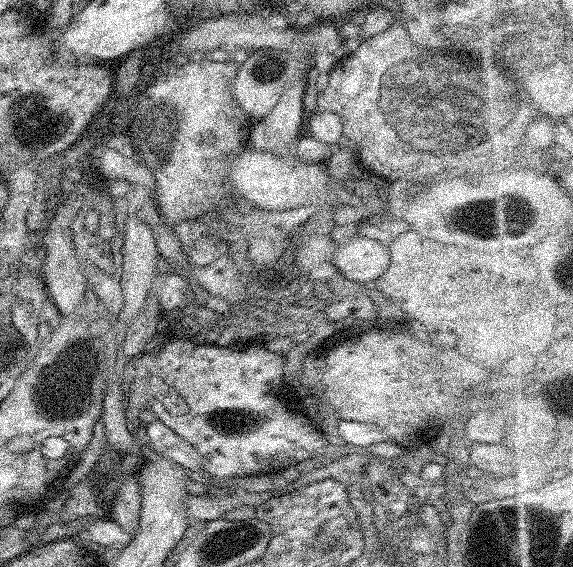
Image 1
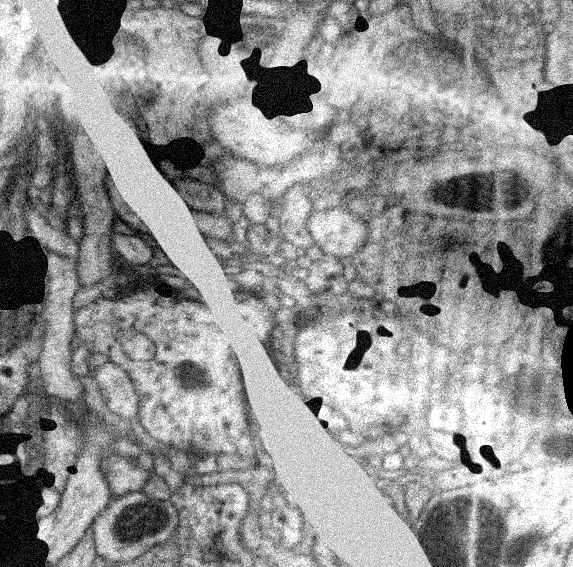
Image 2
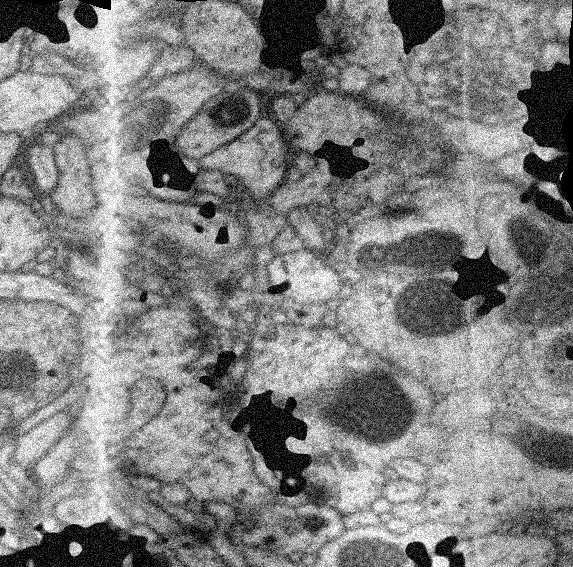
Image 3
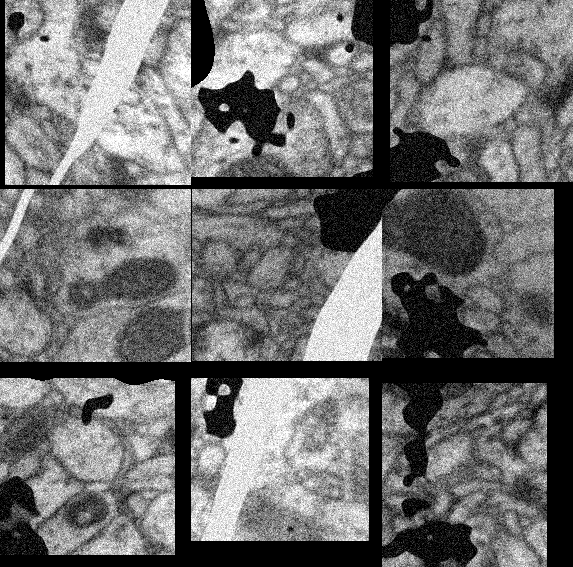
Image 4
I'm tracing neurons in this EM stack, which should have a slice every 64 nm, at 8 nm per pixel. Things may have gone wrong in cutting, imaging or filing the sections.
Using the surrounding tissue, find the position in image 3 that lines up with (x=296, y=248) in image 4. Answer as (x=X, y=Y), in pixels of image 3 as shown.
(x=242, y=249)

